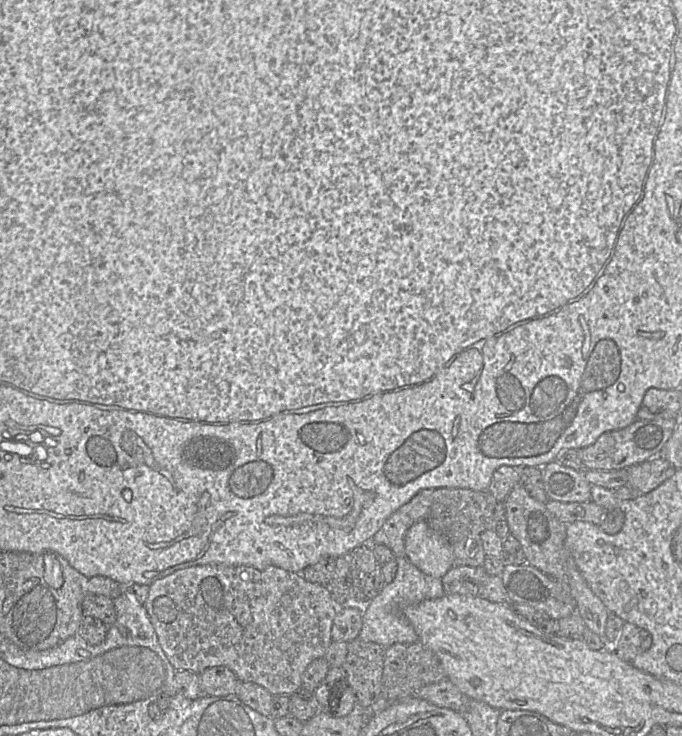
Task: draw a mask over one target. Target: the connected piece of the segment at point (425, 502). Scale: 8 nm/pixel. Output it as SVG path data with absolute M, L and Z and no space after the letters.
M437 488L422 490L409 502L398 508L375 533L372 543L390 548L396 557L405 557L404 538L408 529L419 521L425 521L446 537L453 551L453 566L480 567L486 558L481 534L494 528L494 511L497 500L488 491L462 488Z

